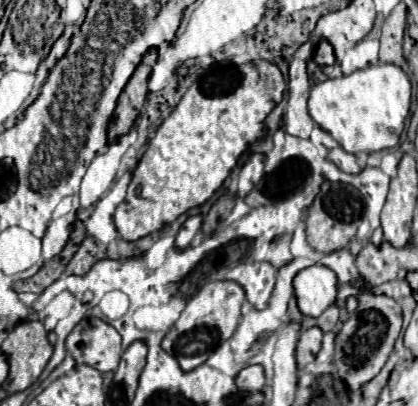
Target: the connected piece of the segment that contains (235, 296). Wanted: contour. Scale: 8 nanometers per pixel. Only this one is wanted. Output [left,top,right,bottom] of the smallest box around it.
[163,281,245,371]

